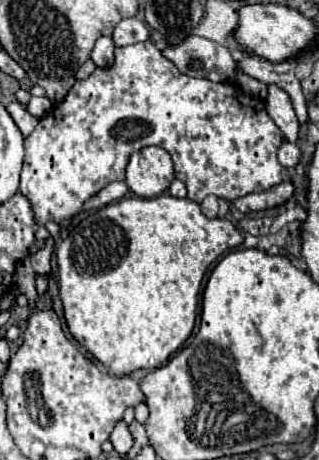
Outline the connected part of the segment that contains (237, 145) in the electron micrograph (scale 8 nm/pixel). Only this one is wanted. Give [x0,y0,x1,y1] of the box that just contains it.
[20,42,290,226]

